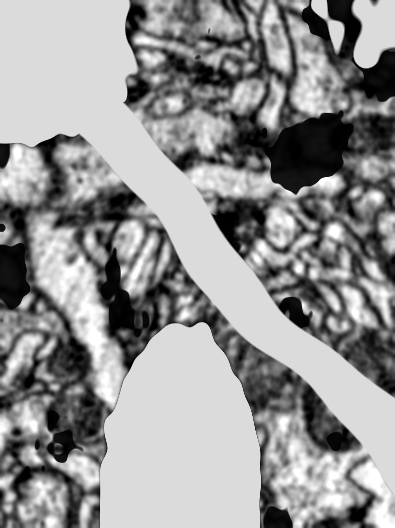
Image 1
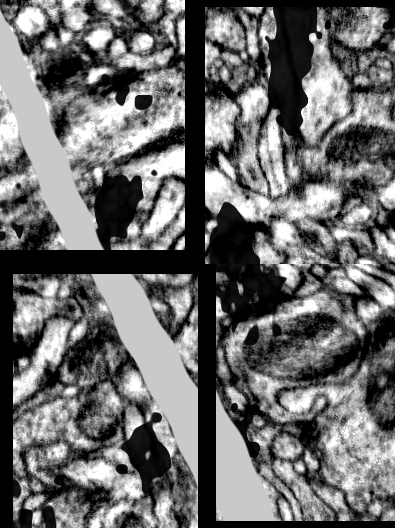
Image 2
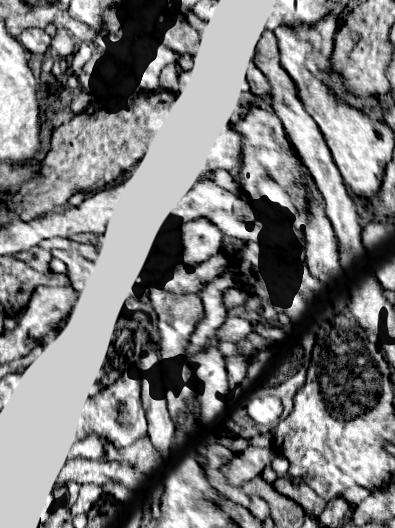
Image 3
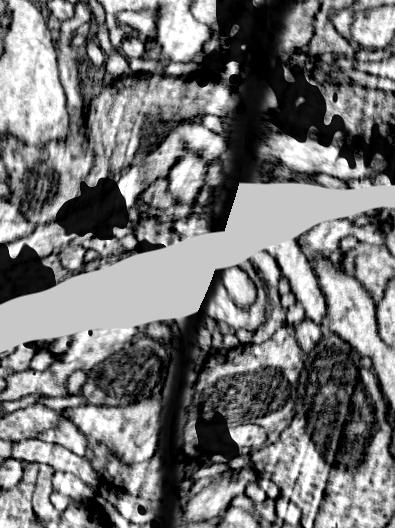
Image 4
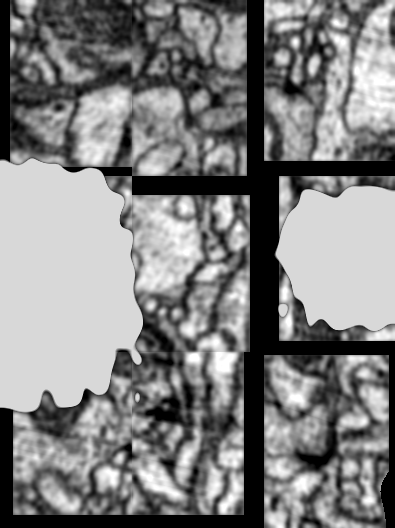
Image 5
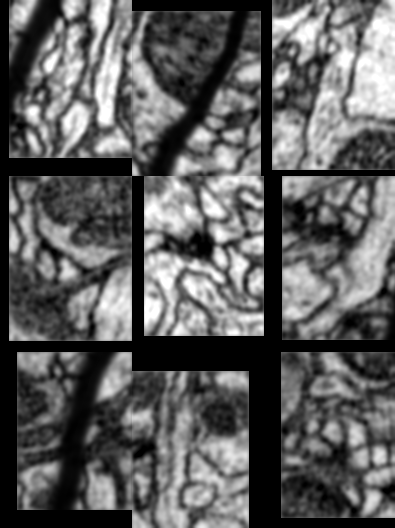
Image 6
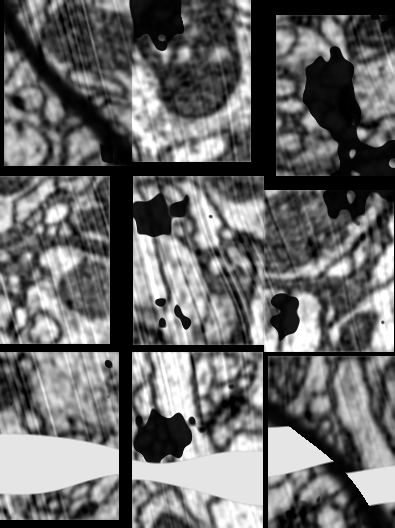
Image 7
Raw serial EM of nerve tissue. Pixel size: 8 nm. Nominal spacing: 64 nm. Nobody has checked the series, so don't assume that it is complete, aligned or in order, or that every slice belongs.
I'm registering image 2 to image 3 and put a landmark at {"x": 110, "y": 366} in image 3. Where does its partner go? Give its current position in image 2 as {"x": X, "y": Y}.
{"x": 82, "y": 376}

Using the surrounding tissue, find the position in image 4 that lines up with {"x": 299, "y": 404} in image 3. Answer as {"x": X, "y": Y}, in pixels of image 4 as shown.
{"x": 287, "y": 435}

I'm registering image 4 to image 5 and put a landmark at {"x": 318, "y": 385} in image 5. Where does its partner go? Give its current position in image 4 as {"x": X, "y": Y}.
{"x": 97, "y": 418}

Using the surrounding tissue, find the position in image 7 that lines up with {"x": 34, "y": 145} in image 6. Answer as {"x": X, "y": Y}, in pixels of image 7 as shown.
{"x": 54, "y": 6}

